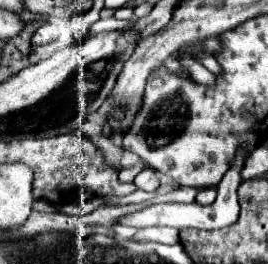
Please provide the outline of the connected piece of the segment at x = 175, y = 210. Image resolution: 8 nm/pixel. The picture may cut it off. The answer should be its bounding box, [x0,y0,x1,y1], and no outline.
[121,152,243,230]

